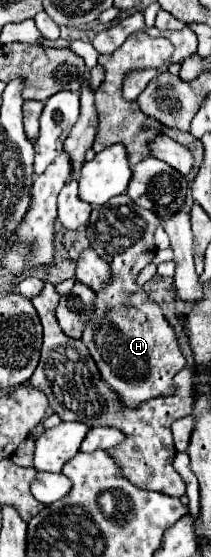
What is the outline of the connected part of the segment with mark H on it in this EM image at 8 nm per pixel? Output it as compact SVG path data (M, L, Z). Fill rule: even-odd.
M125 193L113 197L109 205L95 205L87 223L87 239L111 265L113 283L97 293L95 311L81 339L95 359L101 379L117 393L127 409L137 409L141 403L159 395L173 395L177 391L173 377L187 363L175 329L163 315L161 305L149 301L149 295L135 279L155 257L153 231L157 225L157 215L135 205Z

